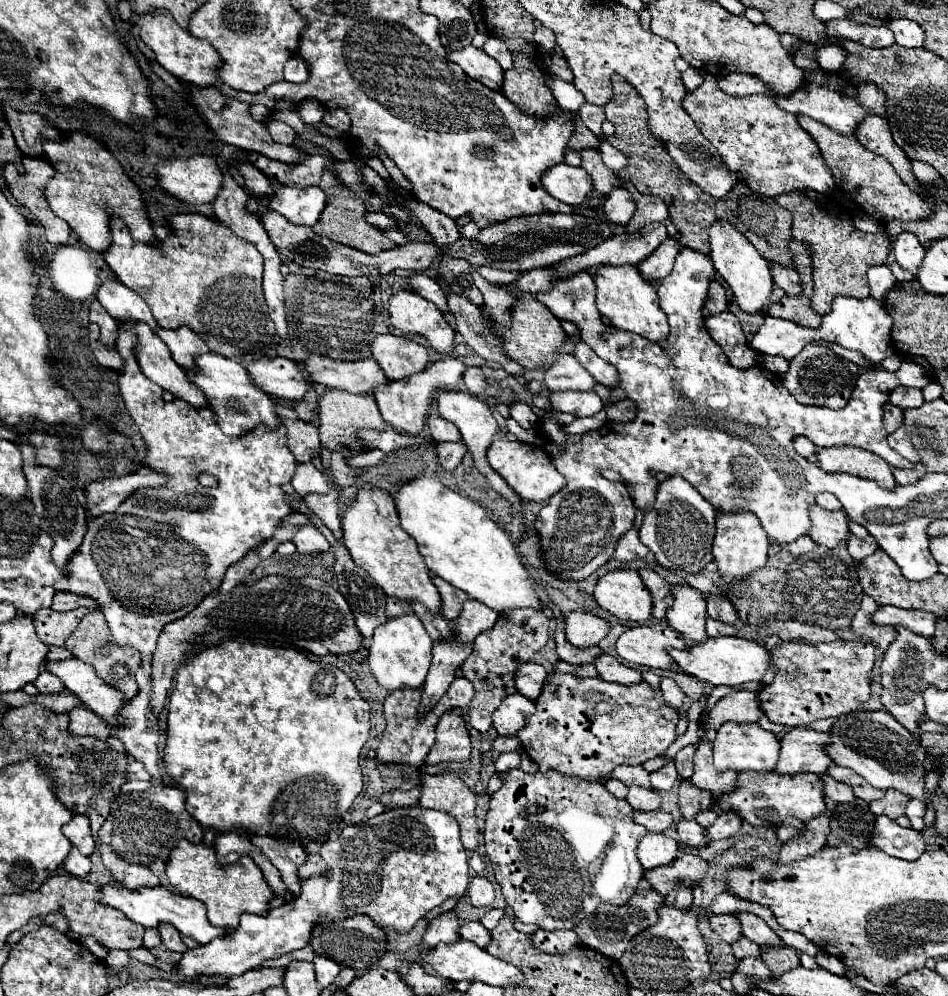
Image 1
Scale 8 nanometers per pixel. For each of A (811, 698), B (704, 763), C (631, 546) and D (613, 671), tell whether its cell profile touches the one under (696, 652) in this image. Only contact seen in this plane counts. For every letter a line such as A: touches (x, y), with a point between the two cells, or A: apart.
A: touches (772, 659)
B: apart
C: apart
D: apart

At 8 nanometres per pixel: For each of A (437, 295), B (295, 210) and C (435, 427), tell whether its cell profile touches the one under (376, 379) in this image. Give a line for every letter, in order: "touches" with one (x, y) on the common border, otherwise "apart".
A: apart
B: apart
C: apart

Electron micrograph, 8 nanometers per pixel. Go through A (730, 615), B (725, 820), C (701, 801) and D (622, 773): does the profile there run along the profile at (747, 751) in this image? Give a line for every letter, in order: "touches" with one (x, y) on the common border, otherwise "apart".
A: apart
B: apart
C: apart
D: apart

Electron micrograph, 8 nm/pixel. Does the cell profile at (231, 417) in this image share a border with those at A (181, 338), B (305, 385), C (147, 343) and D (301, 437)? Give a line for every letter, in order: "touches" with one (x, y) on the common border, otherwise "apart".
A: touches (194, 361)
B: touches (260, 386)
C: touches (198, 387)
D: touches (278, 415)

